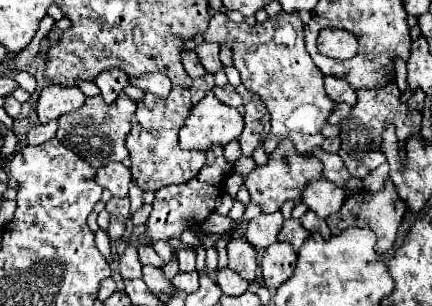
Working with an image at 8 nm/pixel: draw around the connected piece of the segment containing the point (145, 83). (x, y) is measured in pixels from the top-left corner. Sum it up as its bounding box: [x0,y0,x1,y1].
[131,73,173,97]

